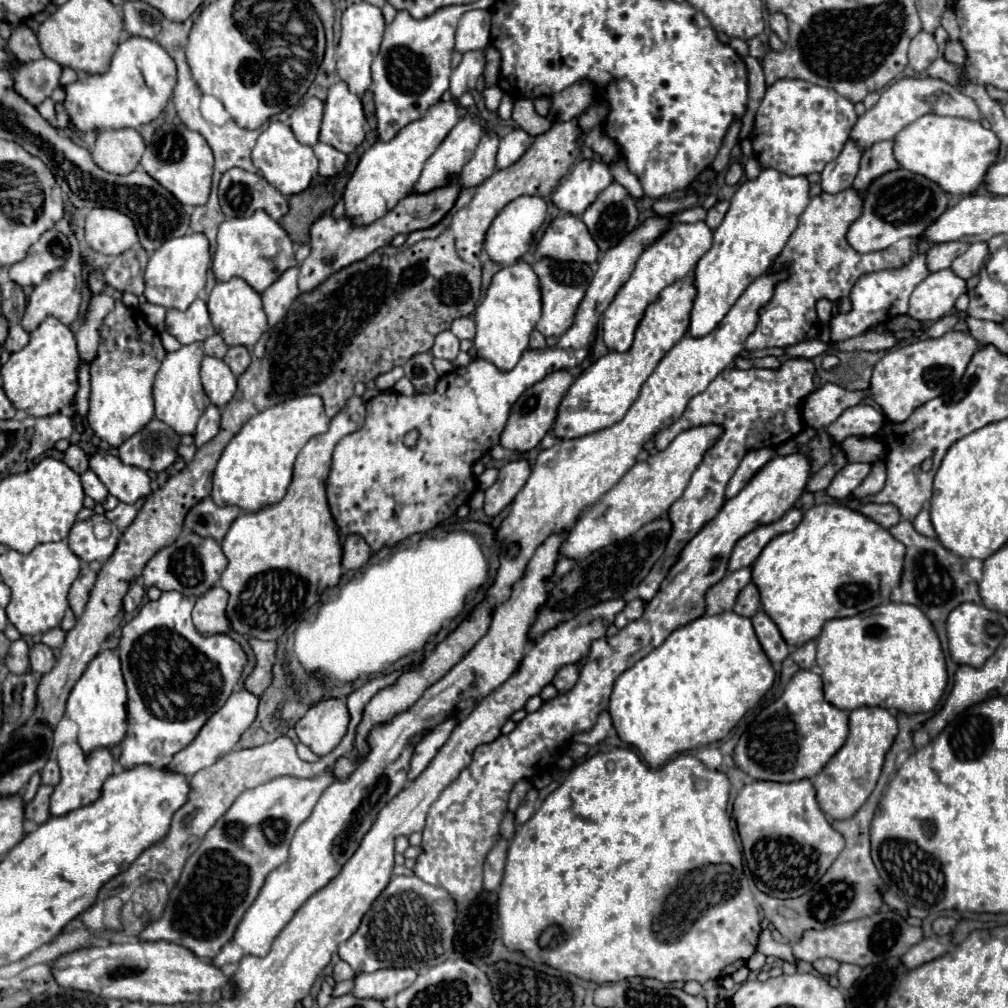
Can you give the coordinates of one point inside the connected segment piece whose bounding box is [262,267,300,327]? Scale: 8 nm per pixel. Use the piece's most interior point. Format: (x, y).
(277, 299)

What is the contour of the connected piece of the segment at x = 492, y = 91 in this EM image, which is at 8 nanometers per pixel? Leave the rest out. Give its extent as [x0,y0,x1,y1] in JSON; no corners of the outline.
[482,85,502,113]

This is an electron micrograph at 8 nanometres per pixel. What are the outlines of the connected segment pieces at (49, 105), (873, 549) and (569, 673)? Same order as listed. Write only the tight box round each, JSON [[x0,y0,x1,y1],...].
[[36,99,56,123],[752,503,904,647],[552,665,580,693]]

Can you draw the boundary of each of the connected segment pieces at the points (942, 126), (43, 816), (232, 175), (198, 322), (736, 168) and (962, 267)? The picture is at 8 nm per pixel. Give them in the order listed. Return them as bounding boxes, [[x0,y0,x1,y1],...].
[[894,115,998,195],[24,785,54,823],[220,169,288,219],[166,299,216,345],[726,163,744,185],[950,241,988,279]]

